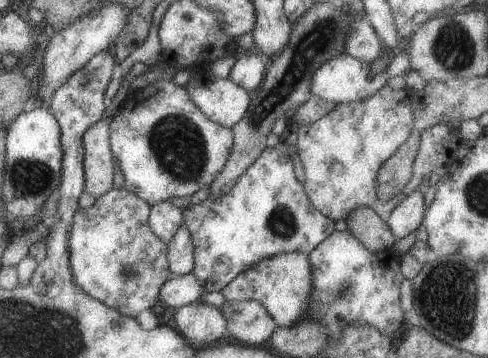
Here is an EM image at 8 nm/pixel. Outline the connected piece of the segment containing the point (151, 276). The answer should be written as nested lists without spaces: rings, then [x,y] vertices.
[[[126,188],[114,189],[98,197],[90,208],[80,207],[70,229],[69,251],[74,278],[78,286],[90,296],[118,309],[129,317],[138,316],[142,310],[154,308],[161,300],[161,288],[170,276],[169,243],[163,241],[151,227],[152,205]]]

